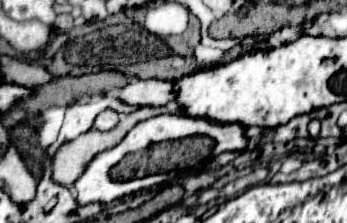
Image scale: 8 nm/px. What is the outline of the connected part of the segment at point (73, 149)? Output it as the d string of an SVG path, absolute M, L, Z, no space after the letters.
M168 104L168 106L158 106L158 108L138 108L138 110L134 110L134 112L126 114L126 116L122 116L122 120L118 122L118 126L112 128L112 130L106 130L106 132L90 130L90 132L80 134L80 136L74 138L74 140L62 144L62 146L56 150L56 154L54 154L54 162L52 162L52 180L54 180L56 184L68 186L73 196L76 197L76 190L74 190L72 182L80 176L80 170L84 170L84 166L86 166L96 154L100 154L100 152L104 152L104 150L116 146L116 144L128 134L128 130L132 130L138 122L142 122L142 120L146 120L146 118L152 118L152 116L158 116L158 114L166 114L166 112L168 112L168 114L180 114L180 110L178 110L176 106L170 106L170 104Z

